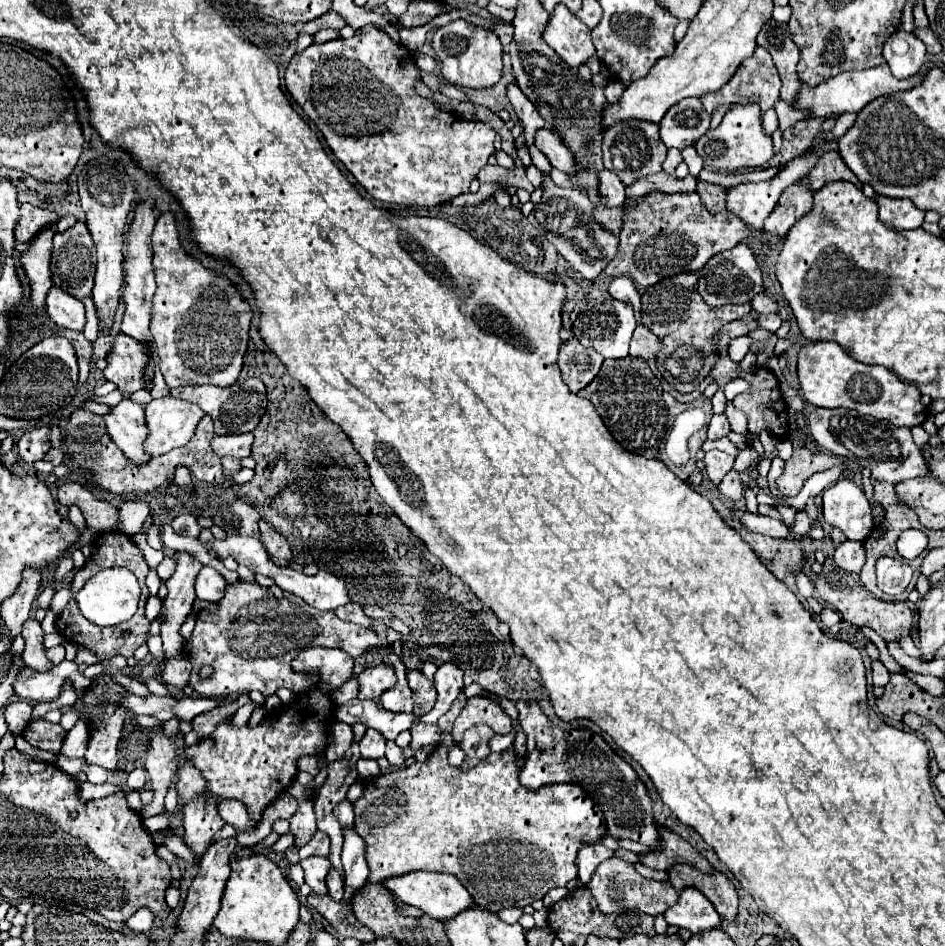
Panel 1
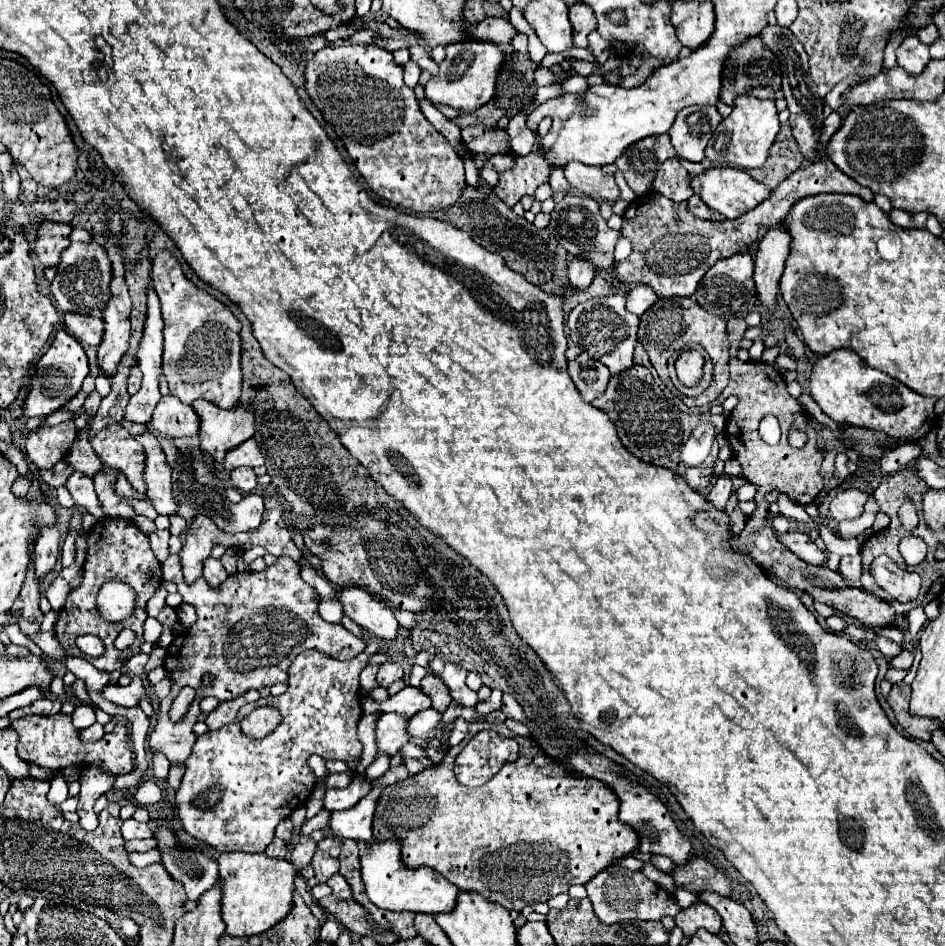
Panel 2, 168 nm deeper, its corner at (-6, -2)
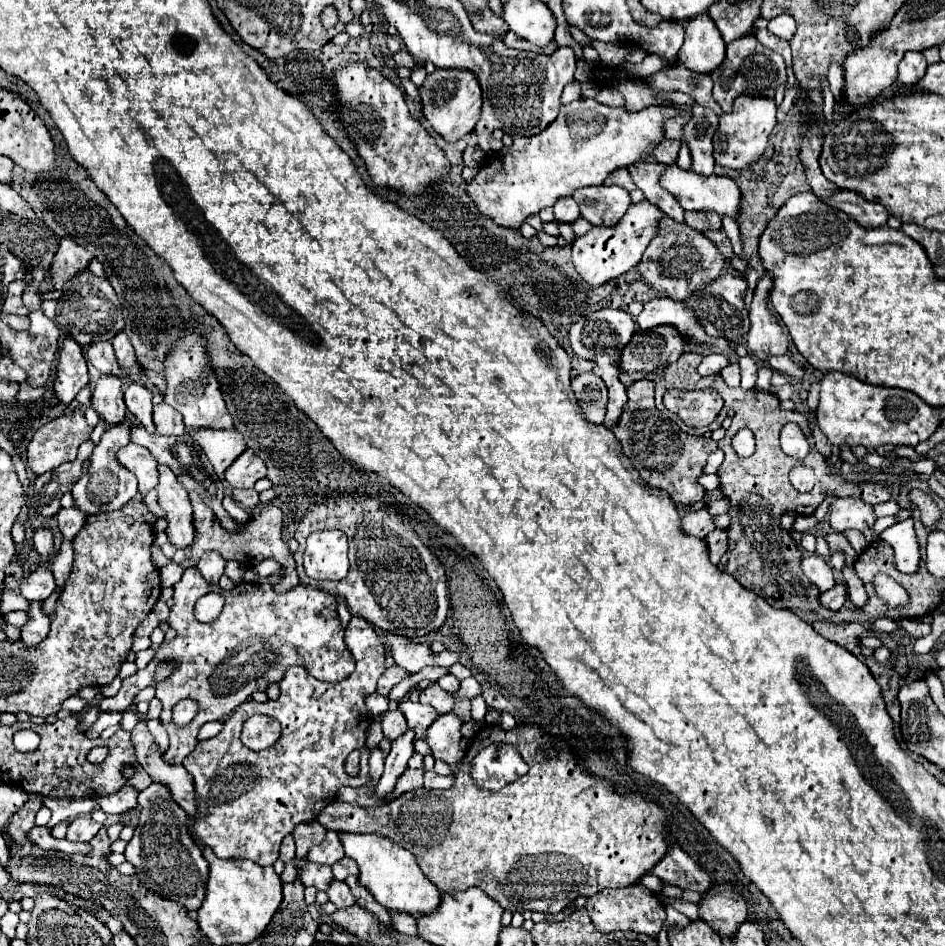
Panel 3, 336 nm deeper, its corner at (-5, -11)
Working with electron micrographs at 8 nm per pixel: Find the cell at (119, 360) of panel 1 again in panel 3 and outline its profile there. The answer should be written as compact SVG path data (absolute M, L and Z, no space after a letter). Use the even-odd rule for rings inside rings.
M128 385L126 393L126 407L128 411L150 431L154 433L154 423L152 423L152 391L148 391L142 385Z

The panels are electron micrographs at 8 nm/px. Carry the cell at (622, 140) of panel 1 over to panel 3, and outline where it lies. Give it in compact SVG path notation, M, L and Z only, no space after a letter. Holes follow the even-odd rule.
M664 139L658 149L654 149L654 161L658 163L666 163L666 165L674 165L676 157L678 157L678 149L680 149L680 141L678 139Z

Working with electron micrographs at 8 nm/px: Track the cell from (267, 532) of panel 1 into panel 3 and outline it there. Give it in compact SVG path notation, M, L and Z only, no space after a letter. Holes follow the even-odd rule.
M190 493L190 501L192 501L192 509L194 509L194 527L196 527L196 539L194 539L194 545L190 547L190 559L192 559L192 565L198 565L200 557L206 553L206 551L218 551L224 559L232 559L232 561L238 561L242 565L250 563L250 567L258 565L260 561L264 559L274 559L278 561L284 569L286 569L286 576L283 580L274 585L274 589L277 593L283 593L288 591L290 587L298 585L298 573L296 573L296 561L294 561L294 555L292 551L288 549L288 545L284 543L282 539L282 529L284 529L284 513L280 507L276 507L273 504L266 504L263 506L260 513L252 515L250 523L246 525L246 529L242 533L228 533L220 527L218 519L214 517L212 509L208 505L202 503L202 499L198 497L198 493Z

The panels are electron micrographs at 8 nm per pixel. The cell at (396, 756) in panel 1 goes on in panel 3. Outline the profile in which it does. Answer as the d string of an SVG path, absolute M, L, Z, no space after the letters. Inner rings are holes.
M424 771L426 789L448 789L450 785L452 785L452 777L442 777L436 771Z

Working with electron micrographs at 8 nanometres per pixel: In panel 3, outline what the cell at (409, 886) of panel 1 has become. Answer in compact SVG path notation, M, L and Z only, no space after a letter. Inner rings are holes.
M340 833L340 841L344 845L344 853L358 863L360 885L366 887L382 907L386 907L388 911L408 913L412 917L422 917L438 911L442 893L428 877L424 877L410 851L394 843L392 839L378 835Z

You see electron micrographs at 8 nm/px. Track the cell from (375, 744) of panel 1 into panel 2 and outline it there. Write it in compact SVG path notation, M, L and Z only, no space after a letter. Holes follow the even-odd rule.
M395 712L383 714L377 722L377 746L379 746L379 750L393 756L407 742L411 742L411 736L407 732L407 718L403 718Z

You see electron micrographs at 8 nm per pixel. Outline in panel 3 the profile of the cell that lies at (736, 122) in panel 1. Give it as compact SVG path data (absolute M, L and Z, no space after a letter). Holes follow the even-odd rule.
M748 95L736 97L732 113L724 113L720 117L718 131L714 133L714 161L720 167L728 169L748 169L766 151L774 125L776 125L776 103L772 99Z

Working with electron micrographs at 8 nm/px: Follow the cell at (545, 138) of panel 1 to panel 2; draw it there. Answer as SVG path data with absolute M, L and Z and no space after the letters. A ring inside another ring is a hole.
M571 162L565 168L565 178L575 190L593 196L593 200L597 202L619 200L619 188L615 184L613 174L605 174L601 168L591 168L579 162Z

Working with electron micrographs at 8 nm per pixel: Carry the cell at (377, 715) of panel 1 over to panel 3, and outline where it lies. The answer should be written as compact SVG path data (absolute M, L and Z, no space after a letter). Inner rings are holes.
M446 713L446 715L440 715L430 725L430 729L426 729L426 737L424 737L428 747L432 749L434 759L442 759L450 763L452 769L464 757L464 751L458 745L462 739L460 725L462 723L454 713Z

